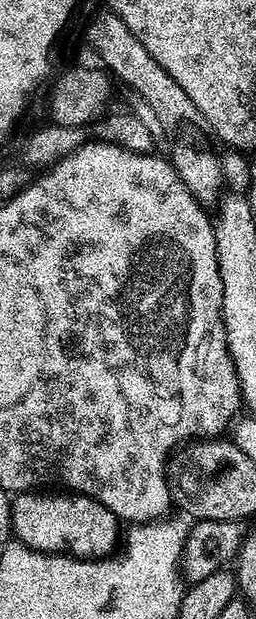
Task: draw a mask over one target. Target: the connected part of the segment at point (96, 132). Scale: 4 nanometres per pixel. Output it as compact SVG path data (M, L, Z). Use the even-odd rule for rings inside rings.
M109 114L105 118L101 116L88 125L63 126L52 122L46 125L35 131L20 150L18 161L24 167L50 167L89 141L107 142L137 154L154 155L158 151L152 130L139 117L131 114Z

